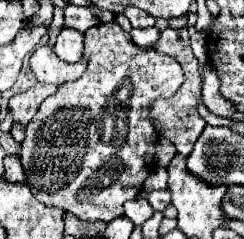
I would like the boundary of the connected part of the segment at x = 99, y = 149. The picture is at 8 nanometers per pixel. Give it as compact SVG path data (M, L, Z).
M111 22L111 24L101 24L101 26L95 26L91 30L85 32L85 52L83 52L83 60L87 62L87 70L83 72L83 76L75 82L67 82L63 86L59 86L55 90L55 94L51 94L47 100L43 100L41 108L37 110L37 114L33 116L33 120L29 122L27 130L25 130L25 142L21 144L23 152L21 152L21 164L23 164L23 170L25 170L25 176L27 176L27 184L33 192L33 196L47 204L47 206L57 206L65 212L71 212L75 214L79 220L89 220L89 222L95 222L95 220L103 220L103 222L111 222L119 216L123 216L123 204L127 200L133 200L137 198L137 194L141 192L143 188L143 182L147 180L147 176L155 170L155 142L159 140L159 132L155 128L155 122L153 122L153 116L149 116L149 110L151 110L151 104L159 98L171 98L179 86L183 84L183 70L179 68L179 62L171 56L165 56L165 54L159 54L155 52L155 48L139 48L131 36L127 32L123 32L123 28L117 24L117 22Z

